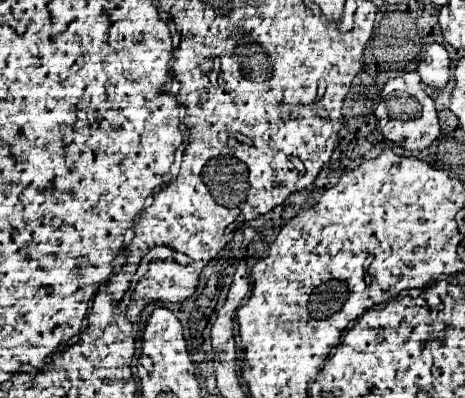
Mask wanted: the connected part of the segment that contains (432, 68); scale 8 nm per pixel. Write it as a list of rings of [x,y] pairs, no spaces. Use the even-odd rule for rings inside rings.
[[[431,43],[425,49],[425,55],[415,63],[415,71],[419,73],[421,81],[431,87],[443,87],[449,81],[449,53],[443,45]]]

